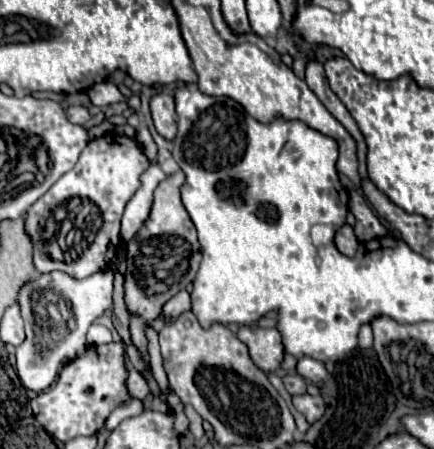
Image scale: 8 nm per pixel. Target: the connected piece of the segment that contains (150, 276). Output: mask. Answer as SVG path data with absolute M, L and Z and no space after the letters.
M177 171L173 175L169 175L167 179L163 179L155 193L153 193L153 207L149 211L147 221L143 223L143 227L139 229L137 237L127 241L127 273L125 273L125 283L123 283L123 291L125 291L125 307L129 311L129 333L131 333L131 343L137 347L141 361L145 363L145 371L151 371L149 365L149 351L147 351L147 327L153 325L153 321L157 317L161 317L161 309L163 305L181 289L185 289L193 279L195 273L199 269L199 261L201 261L201 245L197 241L197 231L193 229L193 221L189 217L189 213L185 211L183 203L181 203L181 195L179 189L185 183L185 175L183 171Z

